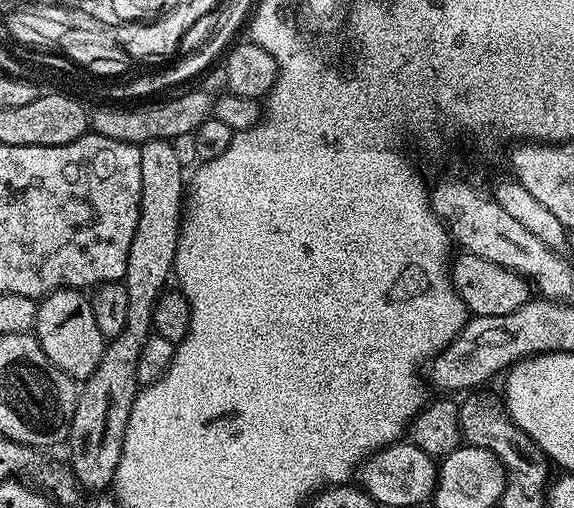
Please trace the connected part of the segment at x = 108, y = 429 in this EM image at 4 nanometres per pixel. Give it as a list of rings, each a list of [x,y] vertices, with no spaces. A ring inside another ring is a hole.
[[[152,139],[140,146],[140,215],[136,219],[136,231],[132,235],[132,247],[128,247],[128,267],[124,284],[128,291],[128,319],[124,319],[124,331],[109,338],[106,350],[102,352],[100,363],[92,375],[81,382],[76,403],[76,415],[72,415],[72,427],[68,438],[70,458],[68,464],[74,478],[83,490],[106,491],[114,484],[116,467],[120,463],[120,451],[124,447],[124,431],[128,427],[128,415],[132,415],[132,403],[140,388],[136,379],[136,363],[140,363],[140,350],[152,336],[154,327],[154,307],[158,296],[166,288],[166,280],[171,280],[178,246],[178,230],[184,216],[184,168],[175,156],[172,140]]]

